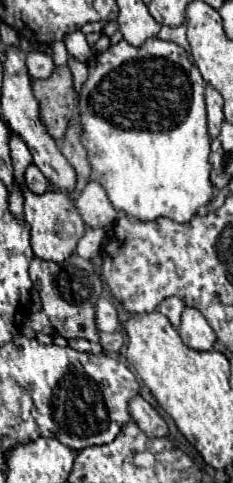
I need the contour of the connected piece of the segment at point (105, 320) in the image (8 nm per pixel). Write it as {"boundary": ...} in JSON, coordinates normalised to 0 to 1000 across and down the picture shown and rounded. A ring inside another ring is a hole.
{"boundary":[[[416,619],[408,627],[408,669],[425,685],[502,685],[511,681],[511,660],[494,636],[459,619]]]}

